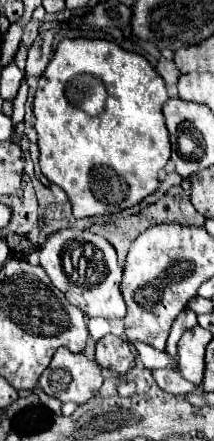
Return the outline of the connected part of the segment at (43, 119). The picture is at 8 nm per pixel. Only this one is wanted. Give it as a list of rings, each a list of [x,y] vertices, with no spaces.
[[[62,39],[60,41],[52,61],[48,63],[46,71],[40,75],[40,83],[38,83],[36,97],[34,97],[34,117],[36,117],[34,129],[38,133],[40,169],[52,183],[56,183],[60,189],[66,191],[68,199],[72,201],[74,217],[92,217],[92,215],[116,213],[116,211],[122,211],[126,207],[140,203],[146,195],[150,195],[158,189],[158,173],[162,171],[162,167],[170,159],[170,135],[166,125],[164,125],[164,115],[162,115],[162,105],[166,103],[166,99],[168,99],[168,93],[166,93],[164,81],[146,57],[142,57],[138,53],[124,51],[122,47],[118,47],[116,43],[106,41],[106,39]]]

